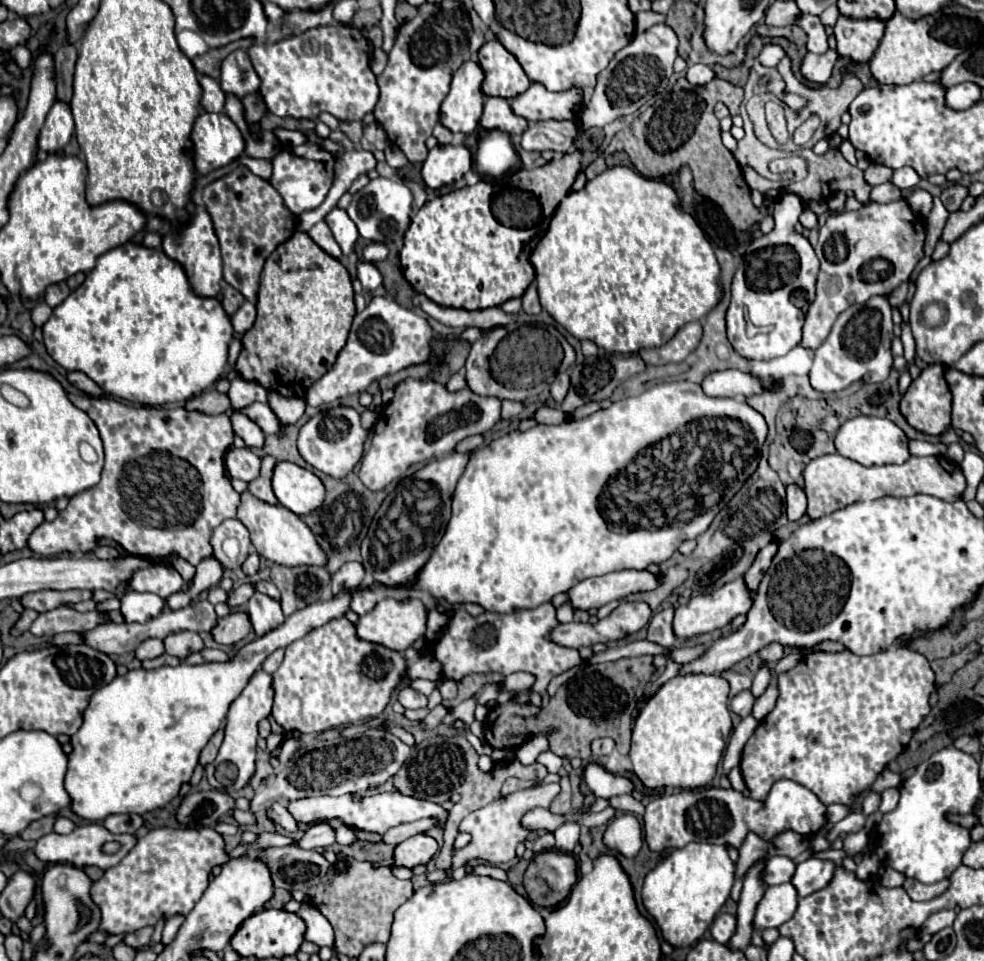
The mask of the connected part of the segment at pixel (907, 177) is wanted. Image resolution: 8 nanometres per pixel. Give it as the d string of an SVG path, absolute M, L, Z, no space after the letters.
M911 167L895 169L895 171L893 171L893 179L891 179L891 183L897 185L899 189L911 189L911 187L915 187L919 181L921 181L921 177L919 177L917 171L913 171Z

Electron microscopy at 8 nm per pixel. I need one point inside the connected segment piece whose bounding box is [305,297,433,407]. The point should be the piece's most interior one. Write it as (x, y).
(384, 338)

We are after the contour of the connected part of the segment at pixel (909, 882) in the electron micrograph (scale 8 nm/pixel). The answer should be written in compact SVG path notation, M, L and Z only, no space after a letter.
M905 879L903 889L907 891L907 895L909 895L913 901L929 901L929 899L941 895L941 893L947 889L947 885L949 885L949 879L931 883L931 885L919 883L917 879Z

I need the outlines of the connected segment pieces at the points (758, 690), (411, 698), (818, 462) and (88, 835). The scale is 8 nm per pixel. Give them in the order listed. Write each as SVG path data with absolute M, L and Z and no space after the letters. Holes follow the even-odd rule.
M761 663L759 671L753 675L753 685L751 685L753 697L761 697L761 695L765 693L765 689L767 689L769 685L773 685L773 683L775 683L775 677L771 675L769 667L767 667L765 663Z
M403 687L403 689L399 689L397 699L399 699L399 703L401 703L405 709L421 709L421 707L427 705L427 697L421 695L419 691L415 691L413 687Z
M823 455L813 459L805 471L805 495L807 495L807 517L811 521L821 519L837 509L843 509L851 503L859 503L859 501L873 501L885 495L893 495L893 497L909 497L909 495L917 495L917 493L925 493L925 495L933 495L939 497L943 501L953 501L953 499L961 499L967 481L959 469L959 465L955 465L953 461L945 459L945 457L909 457L905 463L901 465L881 465L881 467L865 467L853 459L847 459L843 455Z
M88 822L87 825L81 825L81 827L75 827L69 835L59 835L59 833L49 833L49 835L43 835L41 839L37 839L37 845L35 845L35 851L37 851L37 857L41 861L47 861L47 863L71 863L75 867L87 867L87 865L97 865L101 869L109 869L113 865L117 865L127 853L129 849L135 845L135 837L133 835L113 835L109 833L101 823ZM107 841L117 841L121 843L119 851L117 853L103 853L103 845Z

